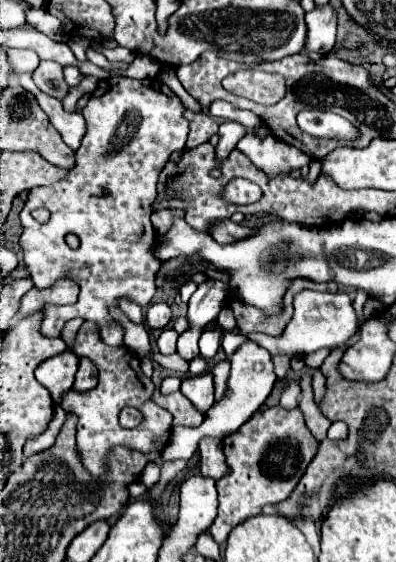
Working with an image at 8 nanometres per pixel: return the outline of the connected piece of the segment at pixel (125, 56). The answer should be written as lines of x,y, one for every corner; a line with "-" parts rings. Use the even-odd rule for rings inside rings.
103,47
101,52
110,61
122,61
122,63
132,63
134,61
134,53
130,49
126,49
126,47
116,47
116,49
106,49
106,47

